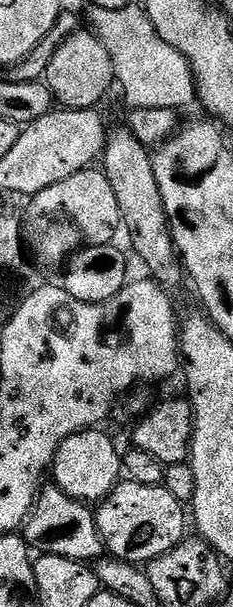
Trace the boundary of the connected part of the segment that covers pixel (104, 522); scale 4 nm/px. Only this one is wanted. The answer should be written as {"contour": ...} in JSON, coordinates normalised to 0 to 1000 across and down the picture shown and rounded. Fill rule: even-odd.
{"contour":[[[511,792],[416,830],[412,853],[442,903],[494,921],[597,931],[648,928],[670,918],[721,911],[807,881],[803,837],[691,799],[657,802]]]}

